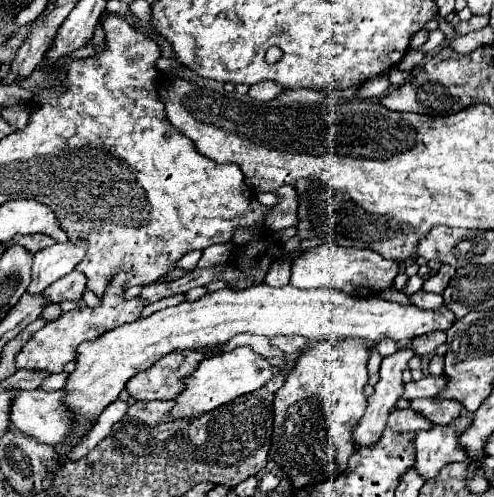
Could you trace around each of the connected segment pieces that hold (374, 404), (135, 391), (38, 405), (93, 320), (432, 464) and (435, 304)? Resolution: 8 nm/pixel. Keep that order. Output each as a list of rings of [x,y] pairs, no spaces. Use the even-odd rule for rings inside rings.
[[[400,349],[394,355],[382,359],[380,365],[380,381],[374,385],[374,393],[368,397],[368,409],[358,423],[358,431],[354,431],[354,439],[358,439],[358,447],[366,447],[376,443],[378,435],[386,427],[386,419],[390,409],[402,397],[402,371],[408,361],[414,357],[412,351]]]
[[[174,351],[154,367],[134,375],[126,385],[130,397],[138,401],[174,399],[182,391],[182,379],[204,359],[204,351]]]
[[[62,389],[46,393],[36,391],[16,391],[10,407],[12,425],[42,441],[42,443],[60,443],[70,433],[70,417],[62,405]]]
[[[118,275],[118,279],[114,279],[114,283],[110,283],[110,291],[102,297],[102,305],[96,309],[74,309],[70,313],[64,313],[60,319],[50,321],[44,329],[36,331],[30,341],[22,347],[22,351],[16,355],[16,367],[18,369],[32,369],[32,371],[48,371],[48,373],[60,373],[62,367],[68,361],[74,361],[76,355],[76,347],[84,341],[94,341],[100,335],[104,335],[106,331],[110,331],[112,327],[124,325],[124,323],[132,323],[140,317],[140,311],[144,309],[142,299],[124,299],[124,289],[122,289],[122,279],[126,279],[126,275]]]
[[[434,425],[430,431],[416,433],[414,469],[424,481],[436,479],[440,469],[454,461],[466,461],[466,455],[458,451],[458,433],[452,427]]]
[[[424,289],[416,291],[414,295],[410,295],[410,301],[412,301],[416,307],[422,307],[422,309],[438,309],[438,307],[442,307],[442,305],[444,305],[442,295],[426,293]]]

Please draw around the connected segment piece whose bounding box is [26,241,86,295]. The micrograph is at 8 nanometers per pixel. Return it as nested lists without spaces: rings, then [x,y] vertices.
[[[66,241],[66,243],[54,243],[52,247],[34,253],[32,283],[26,287],[26,291],[38,295],[56,279],[68,275],[76,267],[78,259],[82,259],[82,247],[86,247],[86,241],[80,243]]]

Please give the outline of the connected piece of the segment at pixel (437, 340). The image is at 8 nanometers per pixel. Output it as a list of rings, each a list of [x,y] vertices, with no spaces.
[[[434,331],[434,335],[422,335],[422,337],[418,337],[418,339],[406,341],[406,343],[402,343],[402,347],[412,349],[416,355],[422,357],[422,355],[434,353],[434,349],[436,349],[438,345],[442,345],[442,343],[446,343],[446,333]]]

